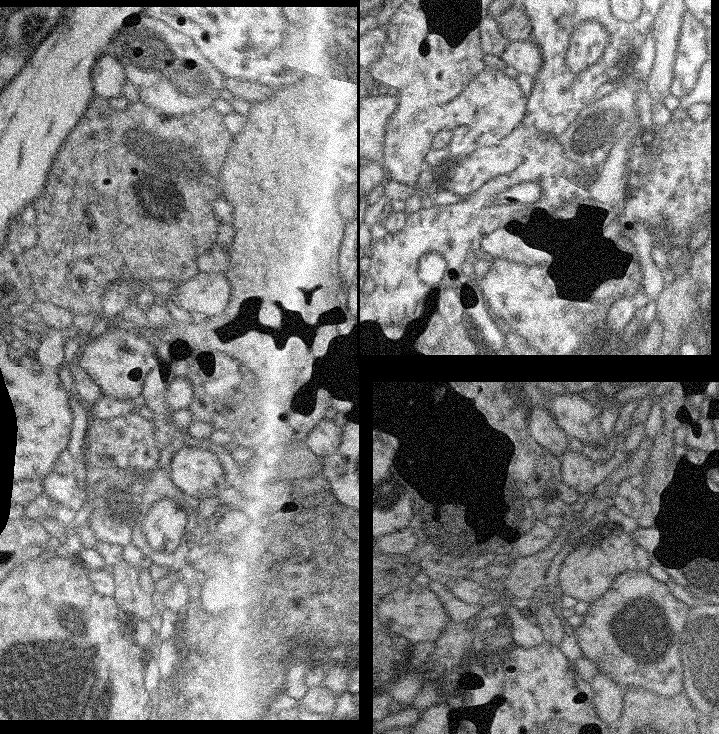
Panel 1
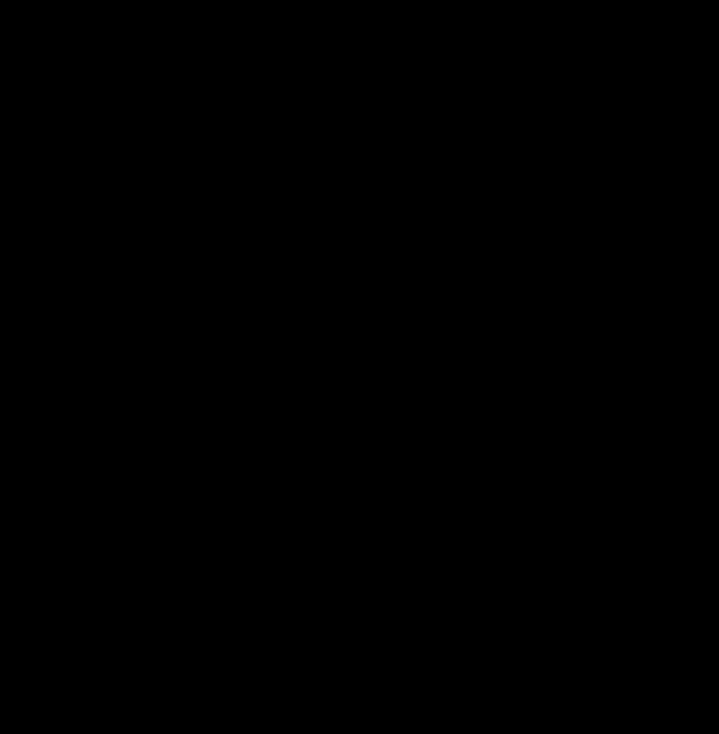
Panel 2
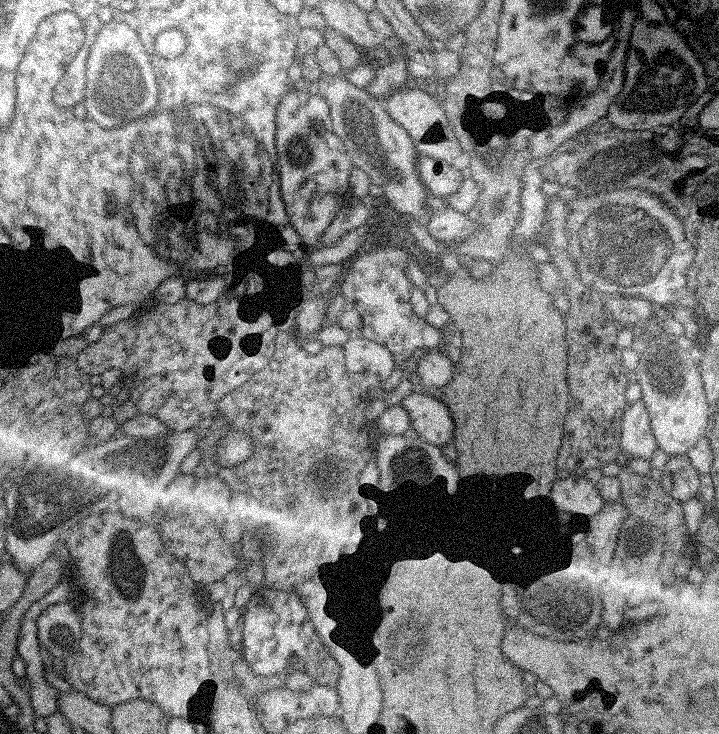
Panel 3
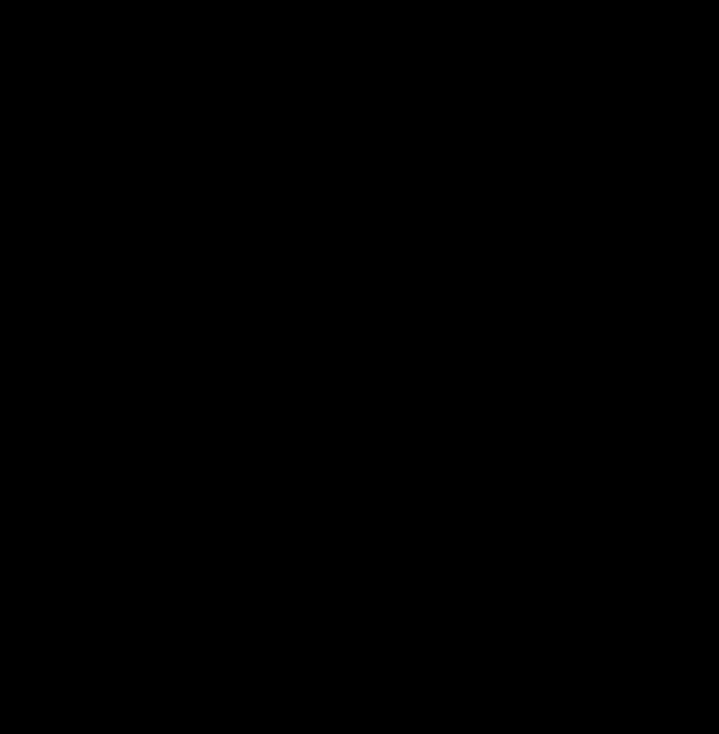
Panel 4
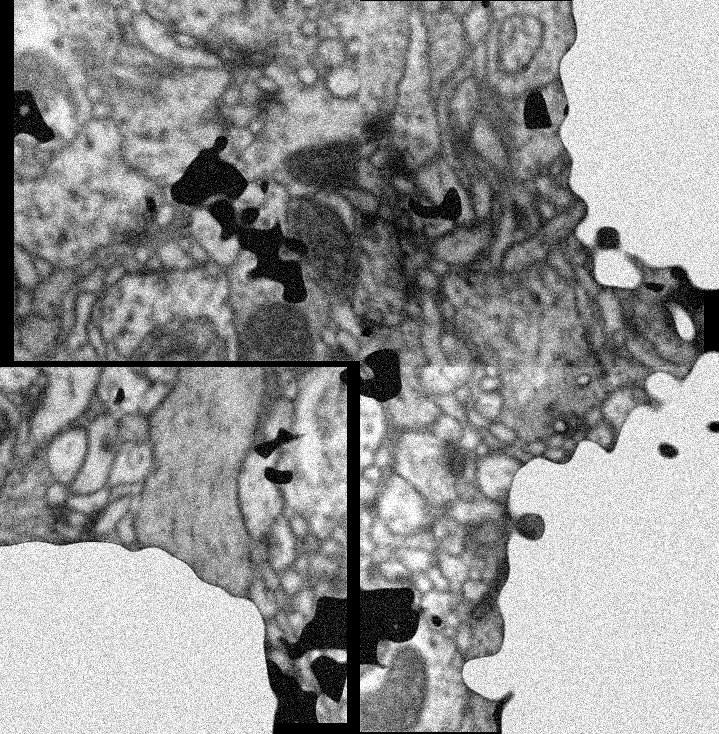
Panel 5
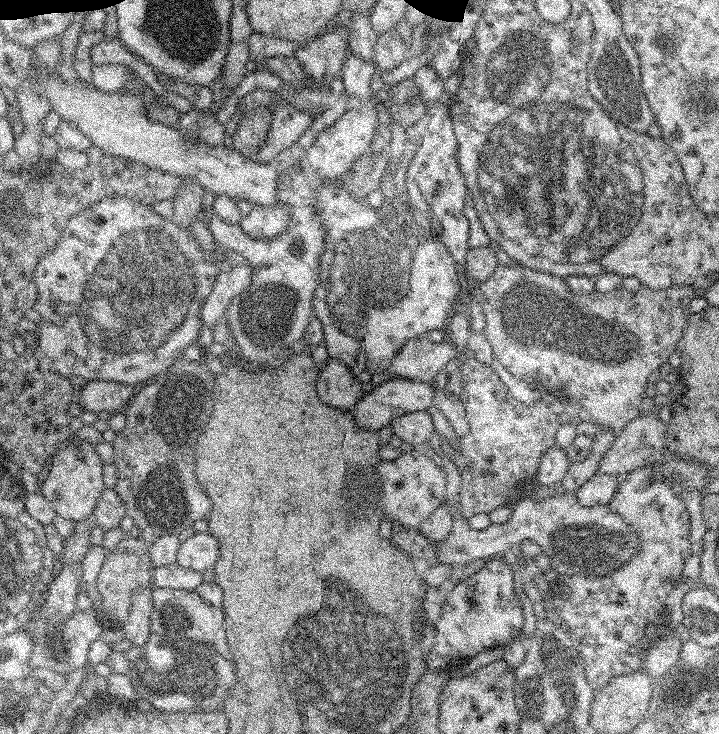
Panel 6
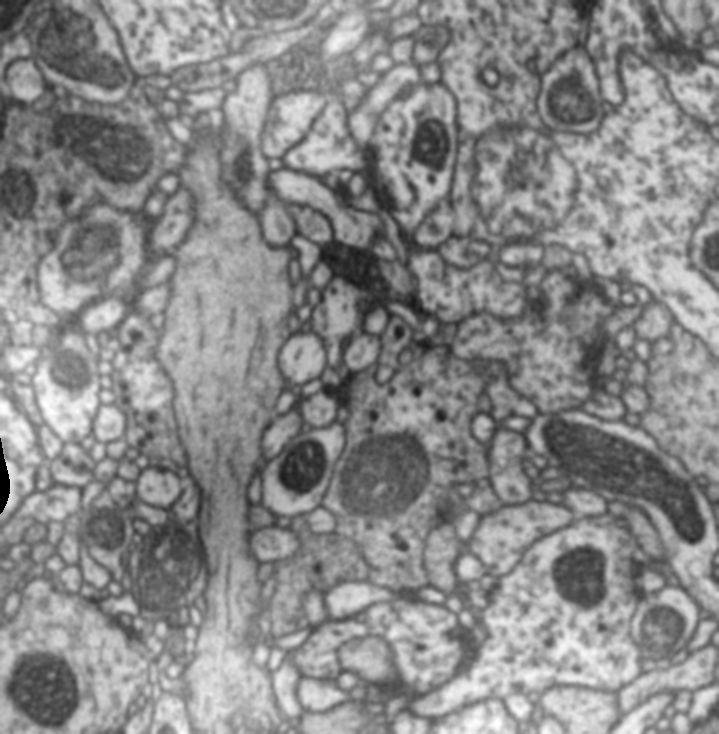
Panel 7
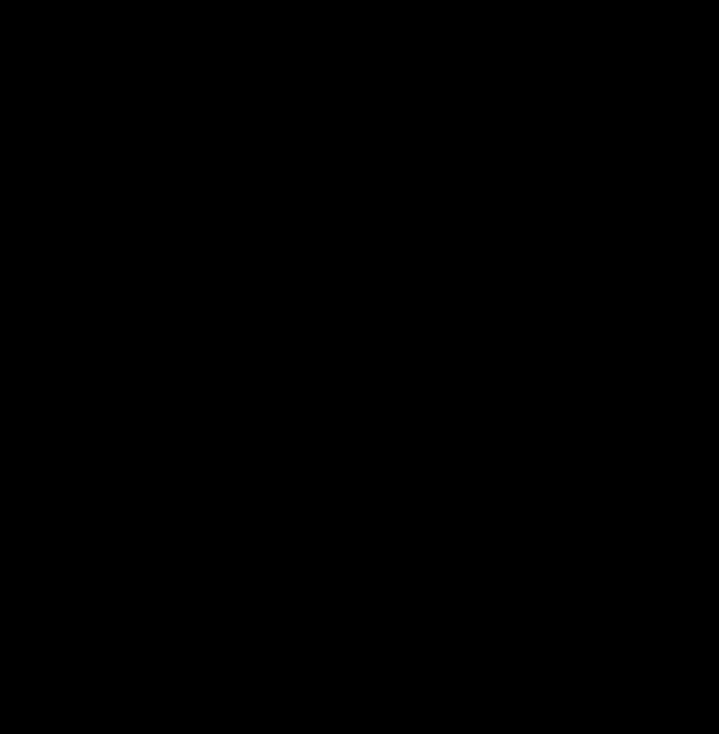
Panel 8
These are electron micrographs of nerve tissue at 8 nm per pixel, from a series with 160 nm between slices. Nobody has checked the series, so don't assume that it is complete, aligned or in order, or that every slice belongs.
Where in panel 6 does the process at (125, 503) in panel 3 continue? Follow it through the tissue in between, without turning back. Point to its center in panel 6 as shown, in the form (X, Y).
(602, 489)

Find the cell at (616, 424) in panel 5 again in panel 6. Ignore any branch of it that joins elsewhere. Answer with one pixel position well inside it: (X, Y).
(413, 486)

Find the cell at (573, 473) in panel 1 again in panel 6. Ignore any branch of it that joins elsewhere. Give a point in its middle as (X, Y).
(577, 539)

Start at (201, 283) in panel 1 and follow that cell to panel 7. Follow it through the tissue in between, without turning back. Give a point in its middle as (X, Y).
(102, 318)

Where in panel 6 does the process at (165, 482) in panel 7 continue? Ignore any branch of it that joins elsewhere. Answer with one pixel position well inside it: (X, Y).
(200, 552)

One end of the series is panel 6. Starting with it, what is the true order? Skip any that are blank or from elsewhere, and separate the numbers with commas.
6, 3, 7, 1, 5

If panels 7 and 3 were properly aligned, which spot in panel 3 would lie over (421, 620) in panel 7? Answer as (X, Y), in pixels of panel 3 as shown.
(258, 632)

